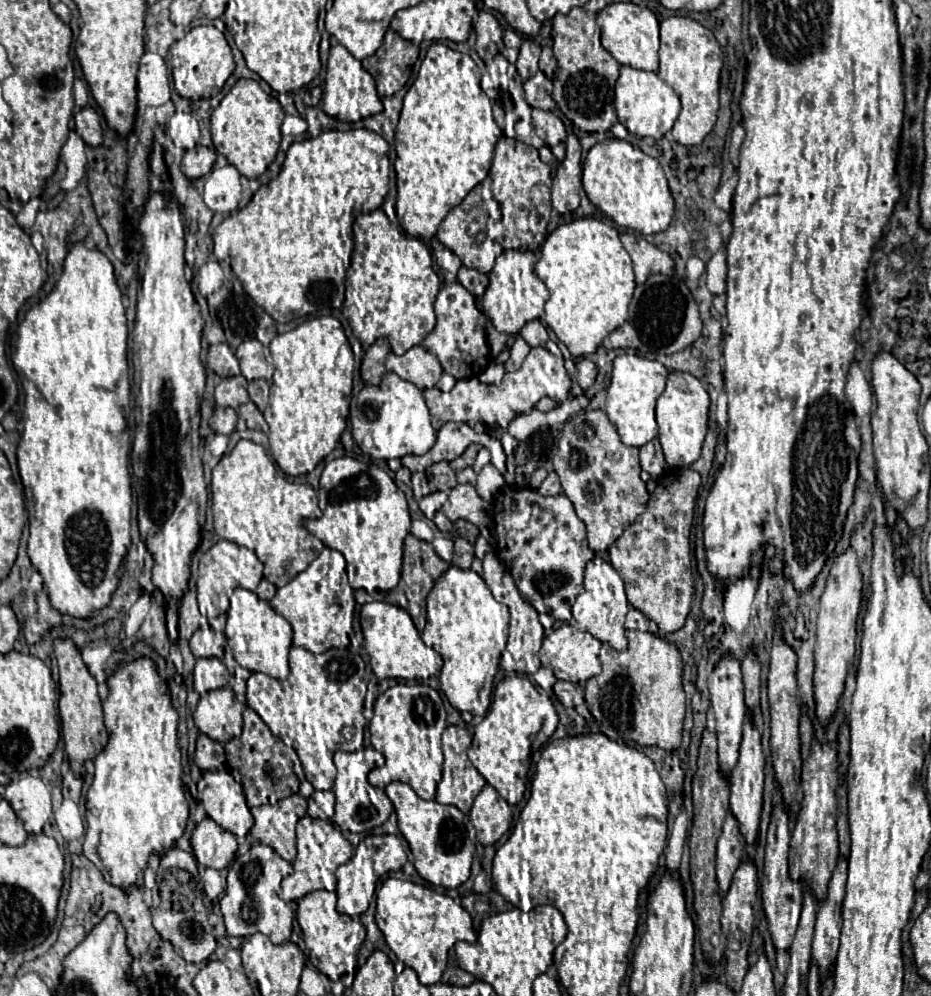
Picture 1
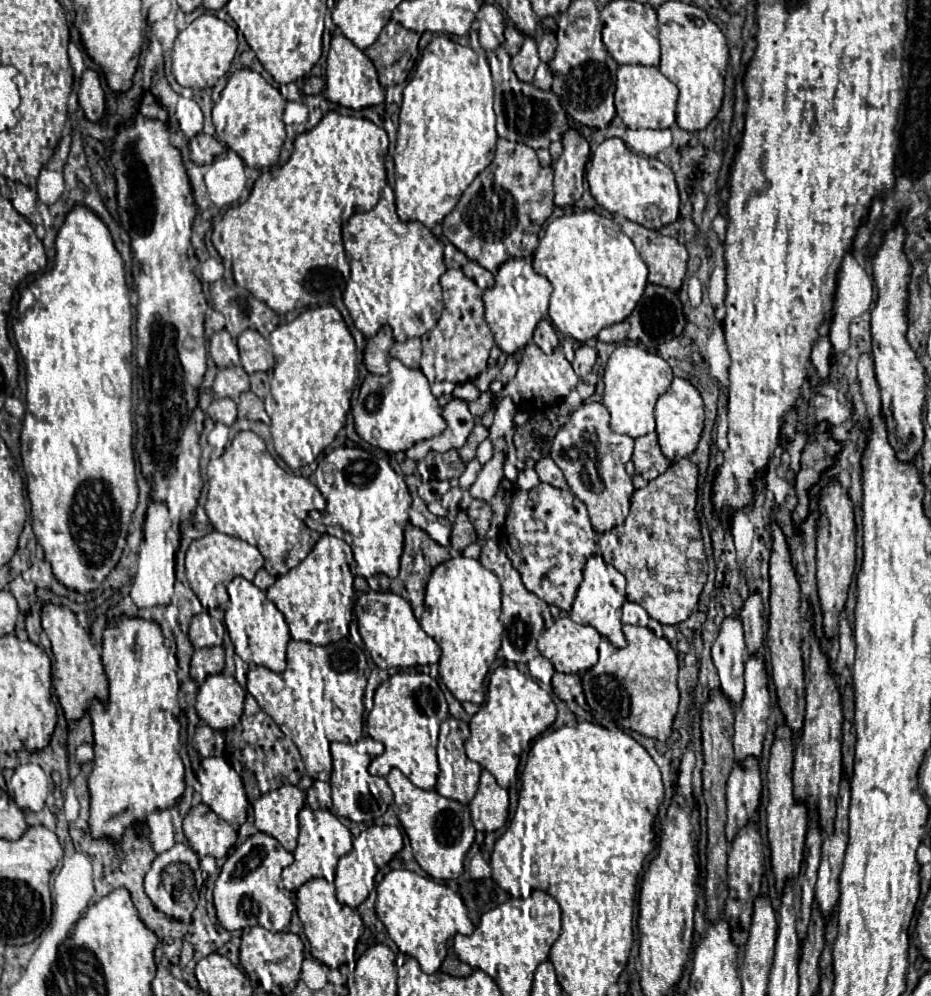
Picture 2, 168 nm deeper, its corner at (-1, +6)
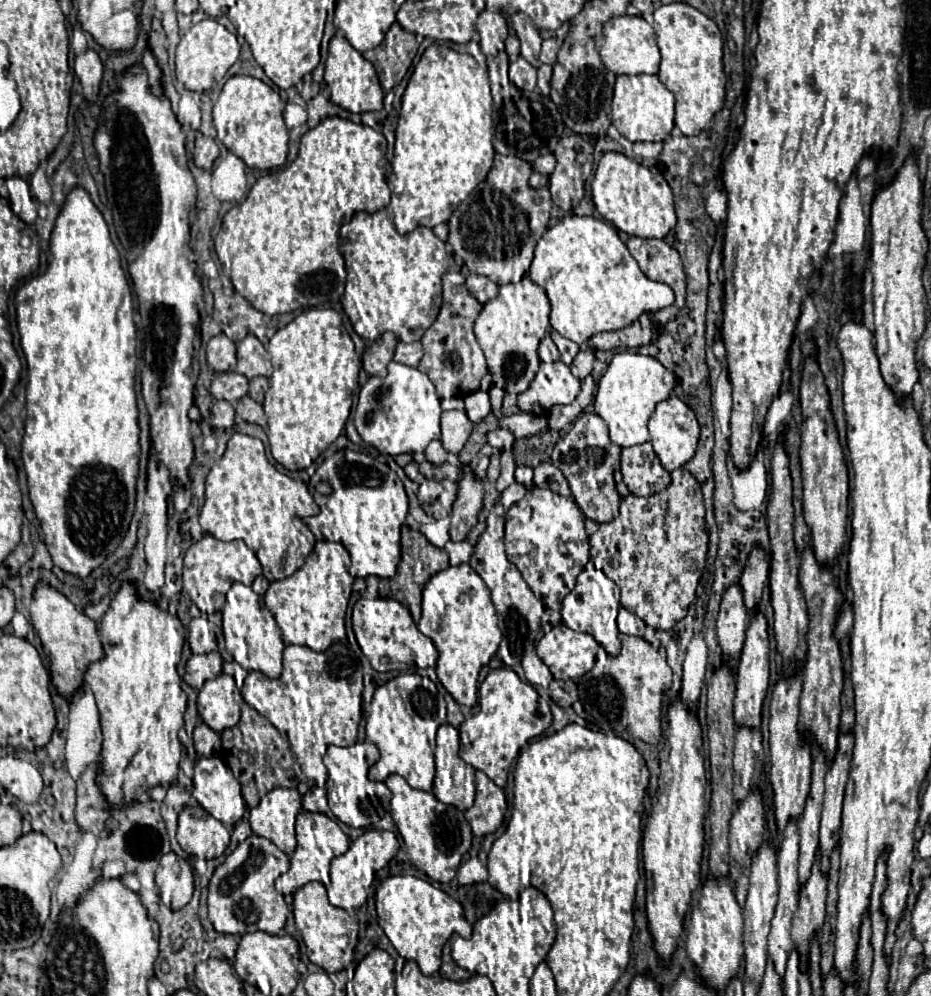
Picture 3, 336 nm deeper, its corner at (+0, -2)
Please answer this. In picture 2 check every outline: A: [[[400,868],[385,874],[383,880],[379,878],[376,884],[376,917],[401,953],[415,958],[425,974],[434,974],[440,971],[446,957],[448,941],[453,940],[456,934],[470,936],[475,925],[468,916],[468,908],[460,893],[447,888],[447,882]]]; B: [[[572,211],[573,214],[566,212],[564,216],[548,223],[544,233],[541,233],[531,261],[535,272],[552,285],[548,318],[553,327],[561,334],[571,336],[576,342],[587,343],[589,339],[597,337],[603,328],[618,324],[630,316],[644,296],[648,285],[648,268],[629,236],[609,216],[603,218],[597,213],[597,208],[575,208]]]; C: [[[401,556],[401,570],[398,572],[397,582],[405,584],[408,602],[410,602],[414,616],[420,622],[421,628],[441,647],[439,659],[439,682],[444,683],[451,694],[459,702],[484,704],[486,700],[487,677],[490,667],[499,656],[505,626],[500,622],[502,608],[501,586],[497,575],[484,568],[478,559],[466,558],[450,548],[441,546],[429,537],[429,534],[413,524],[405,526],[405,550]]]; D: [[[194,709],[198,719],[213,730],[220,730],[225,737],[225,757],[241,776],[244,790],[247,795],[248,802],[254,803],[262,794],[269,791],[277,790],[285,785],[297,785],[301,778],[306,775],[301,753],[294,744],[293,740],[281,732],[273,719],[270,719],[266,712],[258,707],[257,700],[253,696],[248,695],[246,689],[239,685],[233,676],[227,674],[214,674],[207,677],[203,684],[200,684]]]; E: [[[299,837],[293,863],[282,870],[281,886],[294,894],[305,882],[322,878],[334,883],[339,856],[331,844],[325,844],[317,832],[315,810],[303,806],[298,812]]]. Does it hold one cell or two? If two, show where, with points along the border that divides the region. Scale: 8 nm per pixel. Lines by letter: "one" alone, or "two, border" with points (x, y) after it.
A: one
B: one
C: two, border (453, 552), (450, 557), (440, 562), (427, 578), (424, 589), (423, 611), (419, 619)
D: two, border (247, 694), (244, 697), (242, 714), (238, 721), (223, 732)
E: one

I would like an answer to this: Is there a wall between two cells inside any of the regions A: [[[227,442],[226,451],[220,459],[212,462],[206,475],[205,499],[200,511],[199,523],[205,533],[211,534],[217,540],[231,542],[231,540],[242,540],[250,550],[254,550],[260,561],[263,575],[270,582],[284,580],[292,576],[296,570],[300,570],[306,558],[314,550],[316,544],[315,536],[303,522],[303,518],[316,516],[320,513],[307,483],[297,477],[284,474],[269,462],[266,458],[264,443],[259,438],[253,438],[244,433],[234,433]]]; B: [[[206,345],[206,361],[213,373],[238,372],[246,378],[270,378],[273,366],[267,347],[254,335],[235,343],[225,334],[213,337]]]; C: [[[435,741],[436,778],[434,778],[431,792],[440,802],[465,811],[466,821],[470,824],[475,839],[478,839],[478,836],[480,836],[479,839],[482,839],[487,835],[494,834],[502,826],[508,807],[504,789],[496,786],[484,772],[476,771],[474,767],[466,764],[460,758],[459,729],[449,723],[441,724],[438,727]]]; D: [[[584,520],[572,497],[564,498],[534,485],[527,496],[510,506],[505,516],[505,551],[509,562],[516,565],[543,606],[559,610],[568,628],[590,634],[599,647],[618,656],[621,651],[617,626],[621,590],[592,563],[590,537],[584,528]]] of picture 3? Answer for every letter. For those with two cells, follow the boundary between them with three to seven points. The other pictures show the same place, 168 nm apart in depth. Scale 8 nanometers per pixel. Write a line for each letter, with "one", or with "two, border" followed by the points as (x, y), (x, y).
A: one
B: two, border (237, 343), (236, 357), (235, 370)
C: two, border (476, 771), (474, 773), (474, 801), (465, 811)
D: two, border (590, 561), (583, 567), (577, 576), (575, 584), (560, 602), (560, 610)

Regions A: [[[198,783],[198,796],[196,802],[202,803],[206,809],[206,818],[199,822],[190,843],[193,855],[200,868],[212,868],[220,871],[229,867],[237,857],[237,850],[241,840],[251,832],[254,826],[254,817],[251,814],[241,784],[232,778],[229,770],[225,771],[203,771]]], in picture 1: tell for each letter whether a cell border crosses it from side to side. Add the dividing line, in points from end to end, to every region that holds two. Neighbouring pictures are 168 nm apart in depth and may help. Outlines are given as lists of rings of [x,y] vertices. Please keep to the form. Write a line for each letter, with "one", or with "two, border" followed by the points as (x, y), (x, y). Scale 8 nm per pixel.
A: two, border (207, 817), (224, 829), (240, 840)

